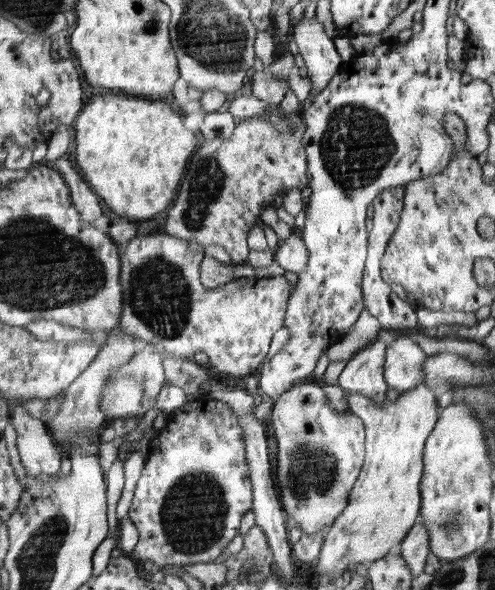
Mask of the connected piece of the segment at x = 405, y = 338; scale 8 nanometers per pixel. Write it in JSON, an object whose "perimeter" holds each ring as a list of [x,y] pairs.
{"perimeter":[[[411,332],[399,334],[387,348],[384,376],[388,385],[402,394],[416,388],[420,383],[425,383],[424,365],[428,356],[426,351],[413,339]]]}

